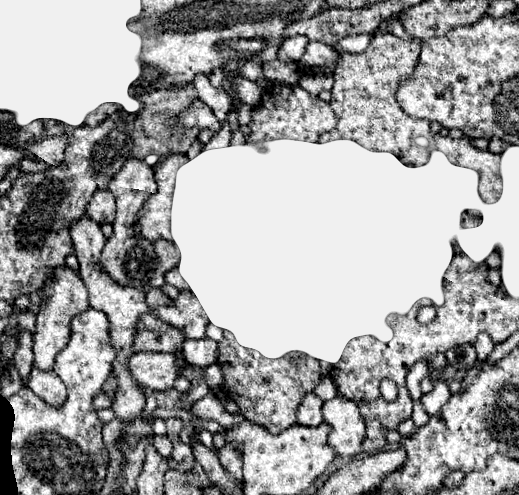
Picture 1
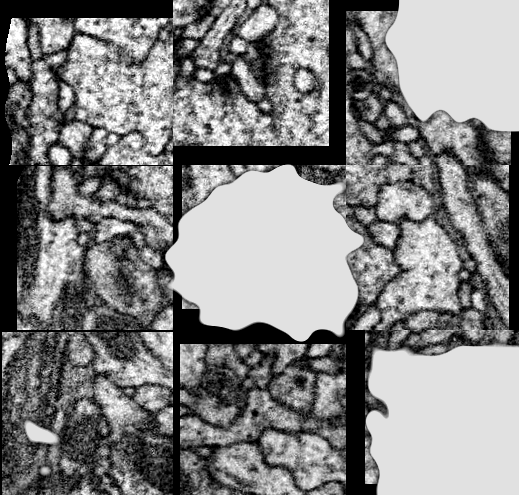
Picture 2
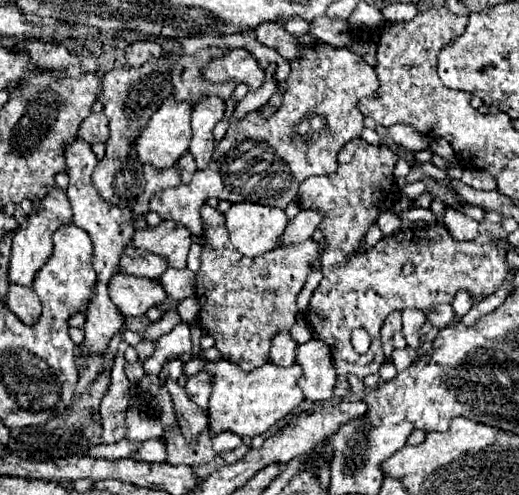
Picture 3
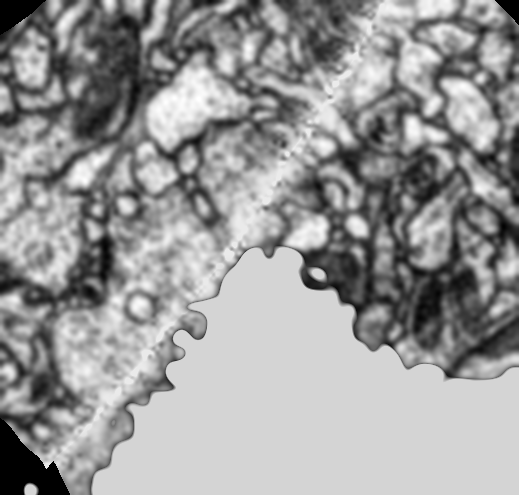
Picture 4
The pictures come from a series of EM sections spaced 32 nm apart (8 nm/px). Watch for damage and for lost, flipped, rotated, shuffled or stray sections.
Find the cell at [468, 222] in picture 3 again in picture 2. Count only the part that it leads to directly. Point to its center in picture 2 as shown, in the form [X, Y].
[262, 20]

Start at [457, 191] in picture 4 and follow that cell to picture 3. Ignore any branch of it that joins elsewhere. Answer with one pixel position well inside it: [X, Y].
[167, 138]

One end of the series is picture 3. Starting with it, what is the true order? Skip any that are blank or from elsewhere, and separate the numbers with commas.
3, 1, 2, 4

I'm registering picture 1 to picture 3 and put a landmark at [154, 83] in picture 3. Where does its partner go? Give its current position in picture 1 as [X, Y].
[115, 142]

